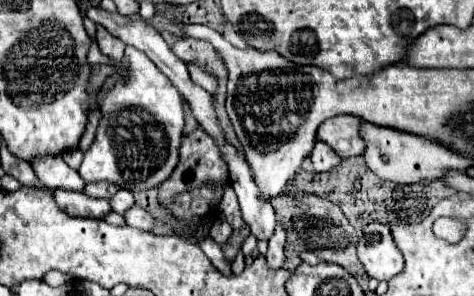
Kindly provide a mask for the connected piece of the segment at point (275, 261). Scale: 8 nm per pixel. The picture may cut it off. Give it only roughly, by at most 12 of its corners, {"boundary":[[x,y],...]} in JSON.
{"boundary":[[281,224],[269,240],[267,266],[279,270],[285,262],[285,230]]}

